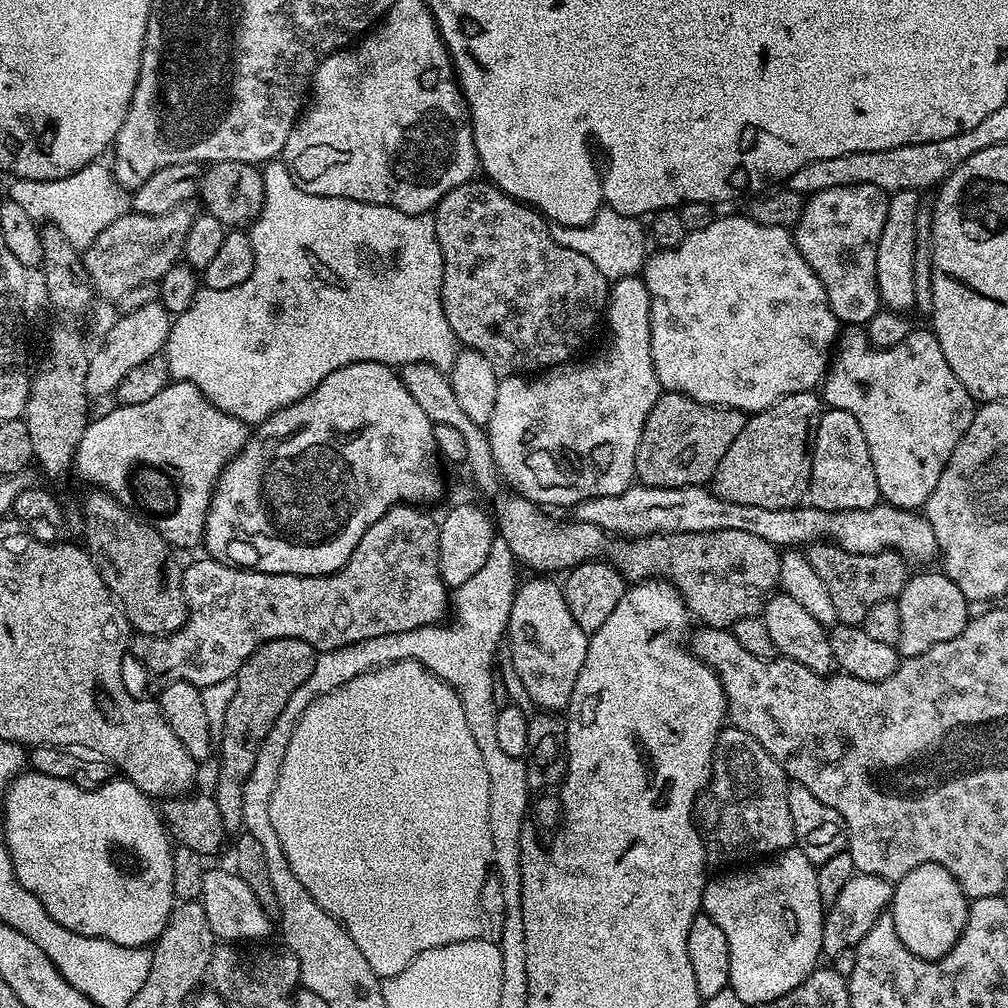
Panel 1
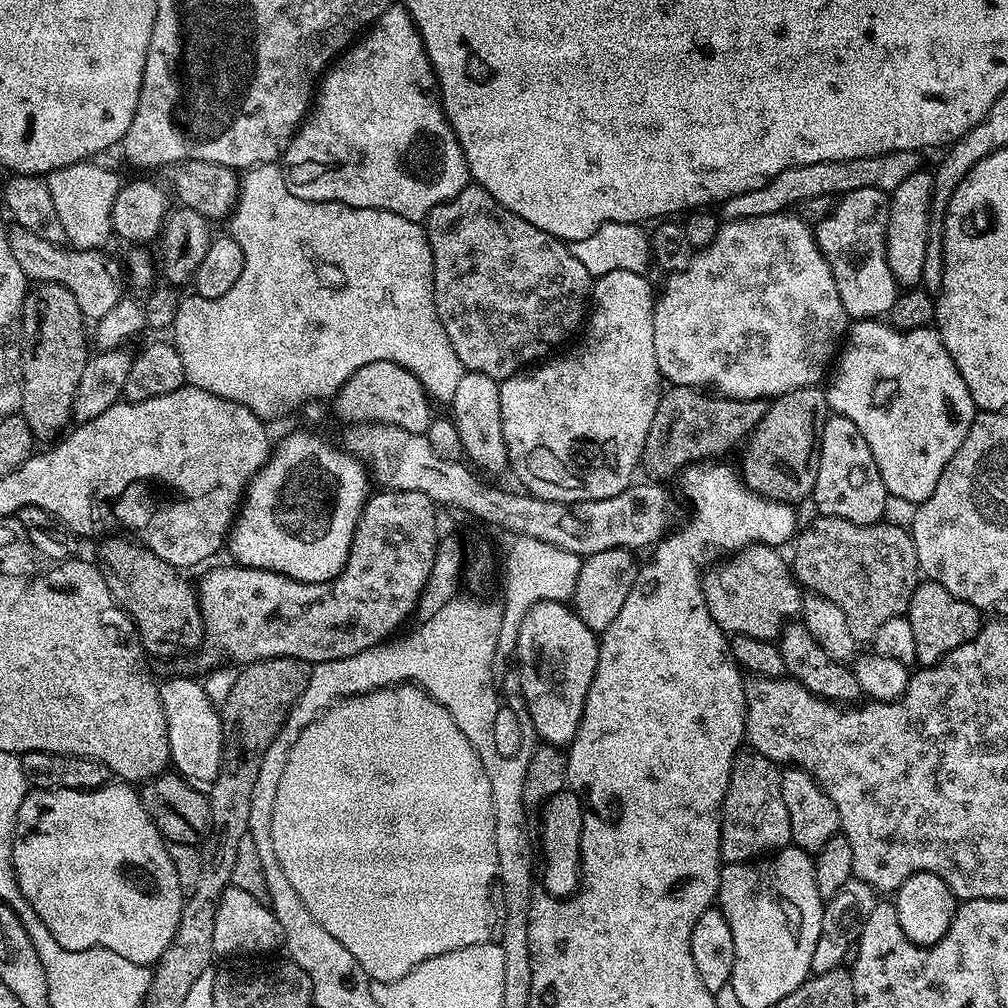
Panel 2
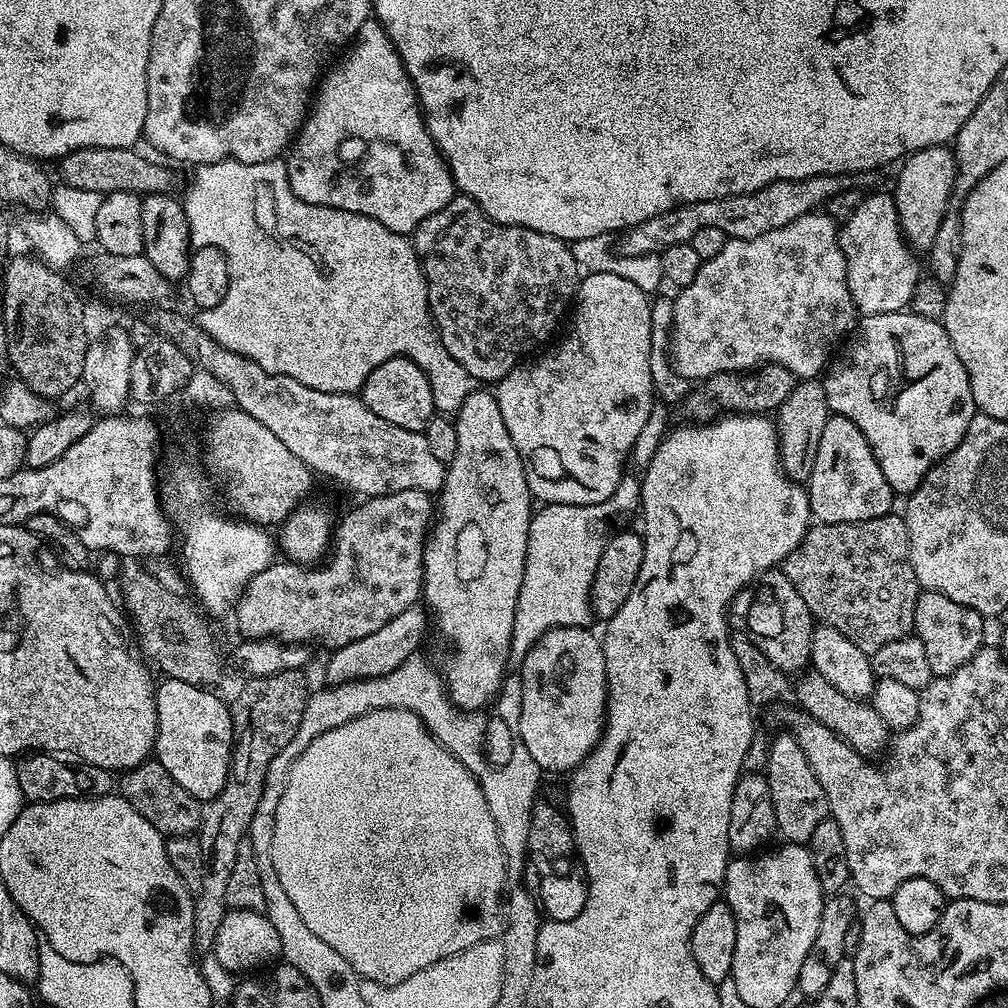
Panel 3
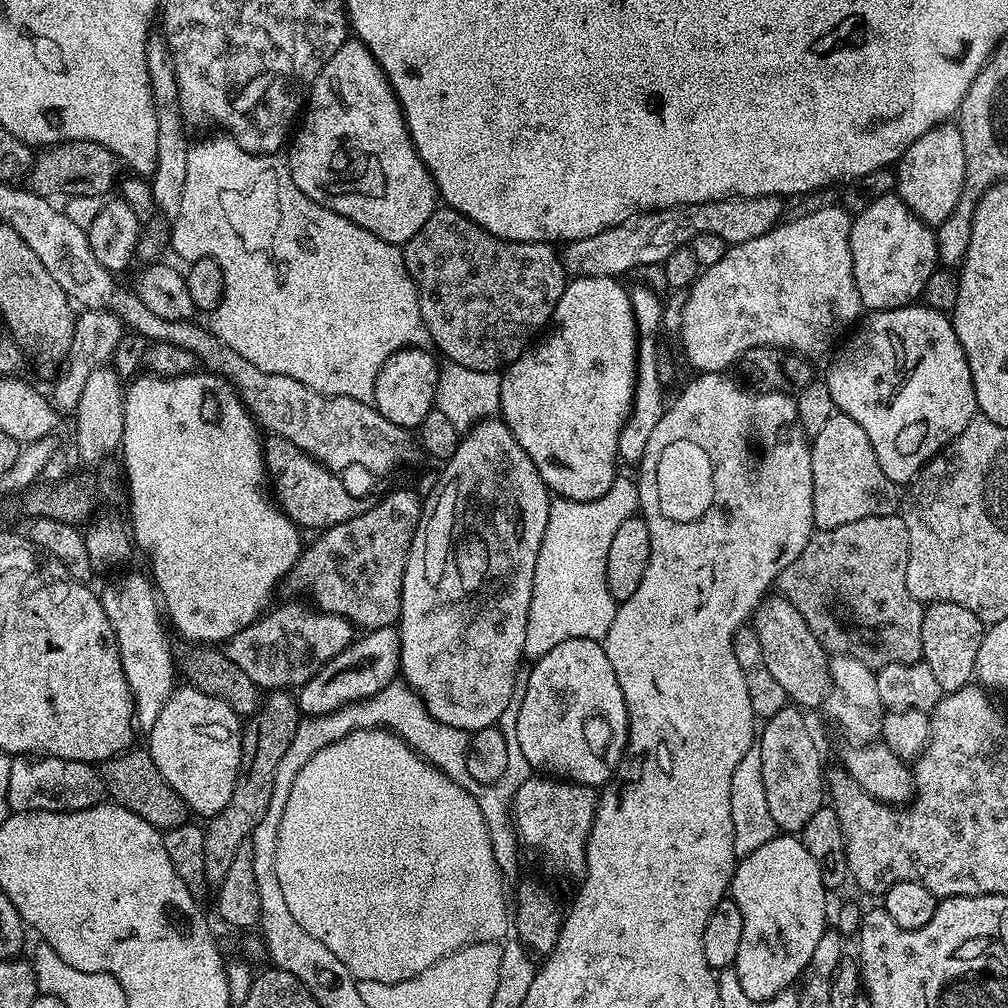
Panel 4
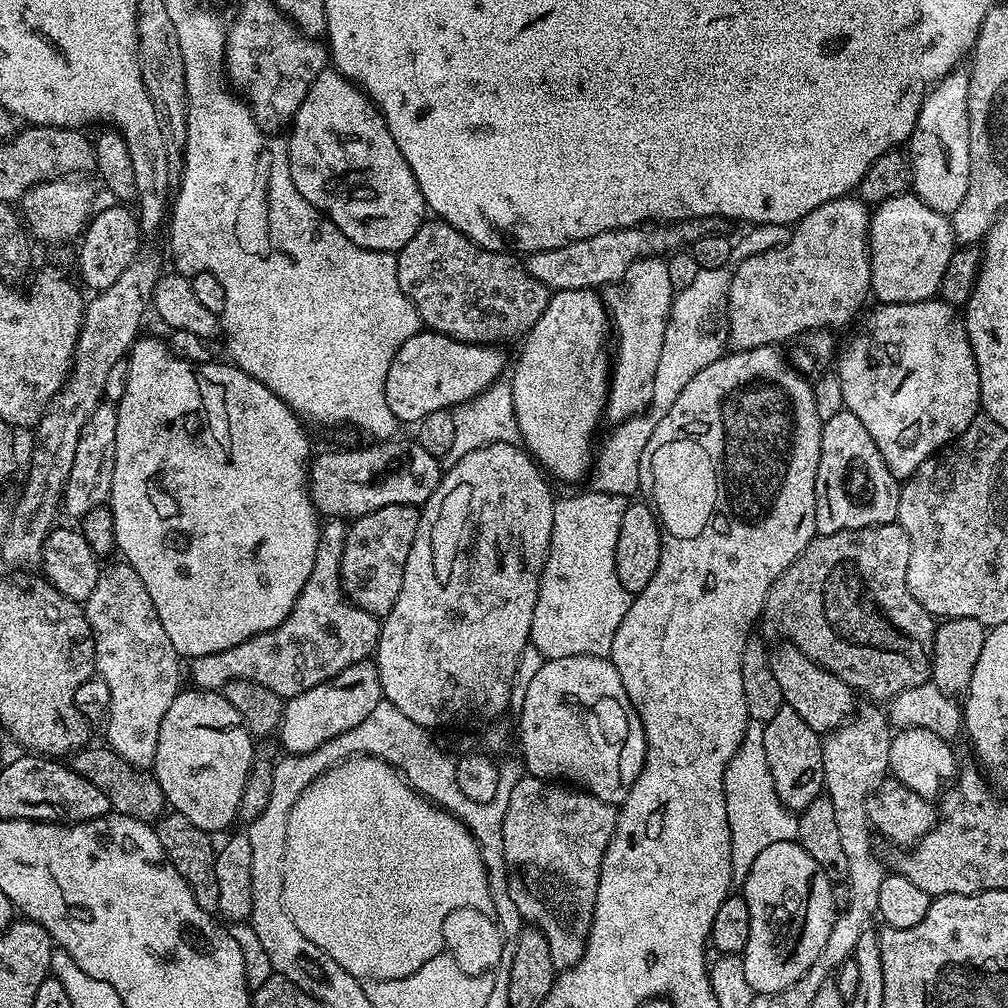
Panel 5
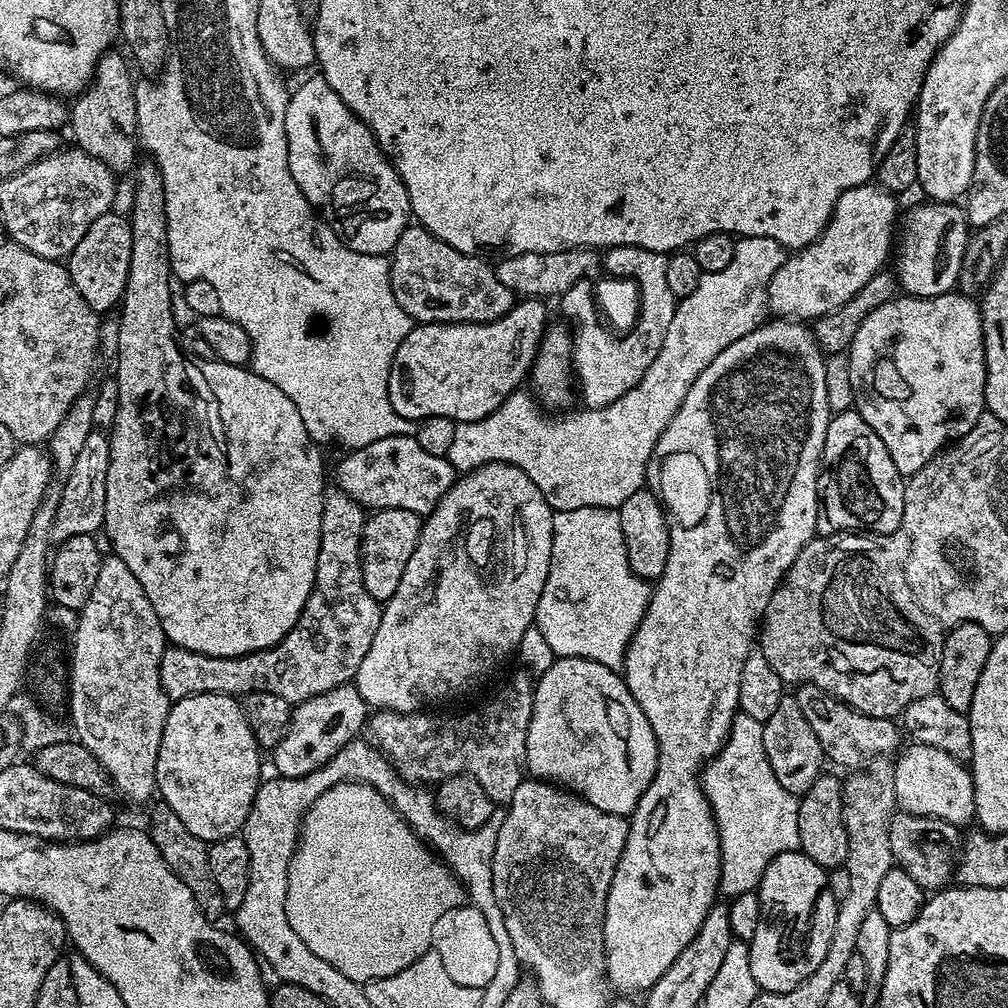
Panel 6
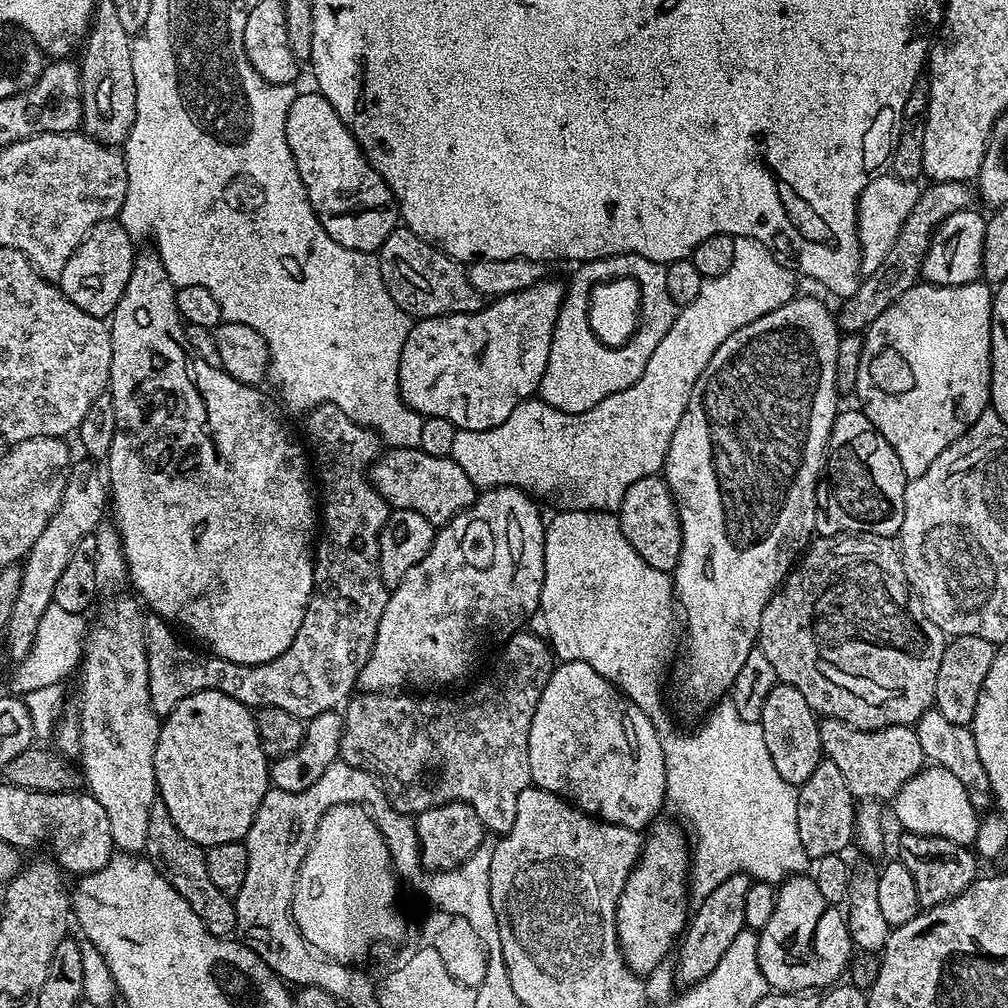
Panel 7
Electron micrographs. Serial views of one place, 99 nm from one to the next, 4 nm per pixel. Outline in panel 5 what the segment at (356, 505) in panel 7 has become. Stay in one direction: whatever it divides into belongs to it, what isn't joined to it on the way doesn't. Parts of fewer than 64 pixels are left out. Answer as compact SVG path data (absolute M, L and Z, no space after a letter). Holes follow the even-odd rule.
M340 518L329 519L321 527L318 554L314 554L314 570L310 570L310 578L306 578L302 594L298 594L290 614L286 614L286 618L278 627L246 638L246 642L238 642L238 646L230 646L230 650L198 656L191 661L192 680L196 683L193 685L197 689L220 690L232 680L249 680L251 684L266 686L266 690L274 690L274 694L279 696L285 698L297 696L310 690L310 686L334 678L343 668L367 660L375 653L376 644L380 640L381 621L366 610L356 607L345 596L344 588L340 584L340 562L342 550L346 546L347 533L348 524Z

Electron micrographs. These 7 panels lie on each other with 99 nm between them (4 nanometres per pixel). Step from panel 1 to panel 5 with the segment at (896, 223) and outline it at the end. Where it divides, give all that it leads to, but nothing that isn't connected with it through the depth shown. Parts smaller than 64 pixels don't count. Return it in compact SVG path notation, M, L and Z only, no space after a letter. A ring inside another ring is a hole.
M953 71L924 98L912 135L906 144L912 165L911 191L930 210L950 214L962 206L970 186L970 126L968 125L968 76Z

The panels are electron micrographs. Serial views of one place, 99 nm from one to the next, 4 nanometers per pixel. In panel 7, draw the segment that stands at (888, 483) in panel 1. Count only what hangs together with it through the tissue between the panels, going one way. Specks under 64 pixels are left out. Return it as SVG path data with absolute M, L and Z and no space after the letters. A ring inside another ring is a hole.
M917 282L894 306L886 306L878 318L863 333L864 345L862 346L862 363L858 366L858 382L856 383L855 399L860 399L859 411L863 412L866 418L894 446L894 454L898 454L898 462L902 462L902 470L909 480L922 478L926 470L930 470L930 462L942 454L942 450L949 448L956 439L966 430L979 416L989 407L992 399L992 297L993 289L987 283L977 282L974 284L963 284L962 286L942 286L941 284L929 284Z

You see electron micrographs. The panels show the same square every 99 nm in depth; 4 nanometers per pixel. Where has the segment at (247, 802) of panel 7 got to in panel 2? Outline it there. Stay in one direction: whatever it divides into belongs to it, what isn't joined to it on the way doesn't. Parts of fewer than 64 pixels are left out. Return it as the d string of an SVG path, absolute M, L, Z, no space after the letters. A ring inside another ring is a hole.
M176 676L161 683L158 695L166 718L171 767L189 782L211 785L224 761L224 721L217 705L206 694L203 683L188 676Z

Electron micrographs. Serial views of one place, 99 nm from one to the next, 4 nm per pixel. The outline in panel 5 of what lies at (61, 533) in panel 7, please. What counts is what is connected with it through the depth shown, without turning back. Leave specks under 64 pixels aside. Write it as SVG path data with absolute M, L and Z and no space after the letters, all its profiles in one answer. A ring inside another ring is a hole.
M102 402L90 414L82 434L78 438L78 451L74 454L74 466L70 466L70 478L64 487L63 511L72 516L84 516L112 495L114 478L114 434L118 430L116 410L111 403Z

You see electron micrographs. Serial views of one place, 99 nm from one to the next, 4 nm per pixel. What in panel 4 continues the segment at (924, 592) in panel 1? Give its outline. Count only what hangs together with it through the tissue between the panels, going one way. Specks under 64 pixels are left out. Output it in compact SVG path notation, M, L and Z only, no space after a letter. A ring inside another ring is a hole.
M932 602L924 609L922 618L922 660L930 666L934 679L938 681L941 693L957 692L973 683L978 662L978 646L986 625L966 606L954 602Z

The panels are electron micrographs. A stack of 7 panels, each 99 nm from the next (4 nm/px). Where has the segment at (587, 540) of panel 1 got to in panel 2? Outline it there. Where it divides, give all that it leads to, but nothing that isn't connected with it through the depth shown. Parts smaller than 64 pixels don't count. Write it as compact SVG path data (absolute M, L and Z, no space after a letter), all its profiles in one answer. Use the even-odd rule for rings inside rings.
M752 544L740 552L733 552L731 556L721 559L711 565L703 573L702 587L706 606L714 618L714 622L732 636L750 636L763 640L779 641L786 625L795 621L802 612L802 588L797 584L795 576L785 553L769 544Z

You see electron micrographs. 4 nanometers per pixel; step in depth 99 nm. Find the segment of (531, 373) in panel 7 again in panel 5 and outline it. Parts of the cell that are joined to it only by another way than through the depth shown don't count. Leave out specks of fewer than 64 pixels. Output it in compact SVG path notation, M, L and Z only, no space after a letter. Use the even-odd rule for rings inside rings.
M421 330L415 332L394 354L386 374L386 402L397 421L419 422L434 410L451 409L477 393L484 391L494 381L501 379L504 356L499 347L483 344L463 344L440 332Z

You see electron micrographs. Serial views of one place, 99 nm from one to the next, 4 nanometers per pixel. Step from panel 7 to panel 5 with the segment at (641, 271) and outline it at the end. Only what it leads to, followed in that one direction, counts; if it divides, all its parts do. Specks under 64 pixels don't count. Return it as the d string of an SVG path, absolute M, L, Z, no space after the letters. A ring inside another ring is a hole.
M653 254L635 260L609 292L612 293L606 296L606 307L615 335L616 332L620 335L620 345L614 348L614 369L610 376L606 416L612 419L613 425L618 425L641 415L651 405L656 392L654 373L658 370L662 338L666 334L666 322L670 318L674 295L667 259Z

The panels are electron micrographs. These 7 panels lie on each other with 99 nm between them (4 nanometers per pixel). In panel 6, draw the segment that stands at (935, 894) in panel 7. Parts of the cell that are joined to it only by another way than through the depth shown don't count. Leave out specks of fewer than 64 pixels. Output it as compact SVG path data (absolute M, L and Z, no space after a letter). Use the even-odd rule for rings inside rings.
M897 811L888 821L888 837L893 861L904 869L925 893L931 894L949 887L954 876L958 849L962 844L959 827L945 820L932 820L928 816L915 816L913 812Z

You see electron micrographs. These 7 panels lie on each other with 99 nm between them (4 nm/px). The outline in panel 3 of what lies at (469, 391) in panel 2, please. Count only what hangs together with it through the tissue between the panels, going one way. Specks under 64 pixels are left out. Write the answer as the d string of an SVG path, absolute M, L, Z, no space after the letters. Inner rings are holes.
M495 391L470 393L454 414L454 423L458 430L458 451L446 465L444 485L435 501L434 519L424 542L422 600L434 621L434 628L436 624L437 630L452 643L453 652L442 667L448 696L457 707L480 712L499 694L504 672L509 671L508 652L526 568L534 497L524 473L522 458L510 438L510 430L506 430Z

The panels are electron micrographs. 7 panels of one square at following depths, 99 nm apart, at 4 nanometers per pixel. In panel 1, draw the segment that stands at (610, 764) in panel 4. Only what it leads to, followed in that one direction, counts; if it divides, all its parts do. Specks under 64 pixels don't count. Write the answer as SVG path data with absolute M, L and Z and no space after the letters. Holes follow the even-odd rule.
M534 578L517 587L512 598L508 619L506 648L512 655L512 668L524 687L524 692L537 705L537 709L563 713L574 694L574 682L586 662L589 633L574 622L570 606L566 606L564 589L552 578Z

